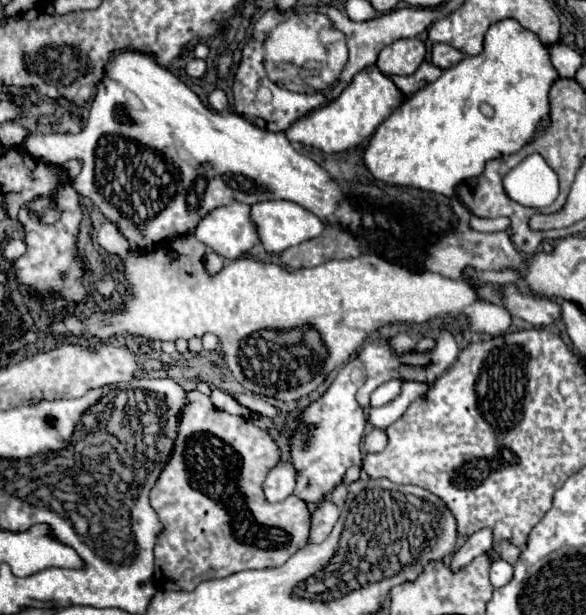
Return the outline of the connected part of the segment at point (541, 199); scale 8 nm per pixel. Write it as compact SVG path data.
M537 152L504 176L503 187L511 199L529 208L545 208L559 194L553 168Z

